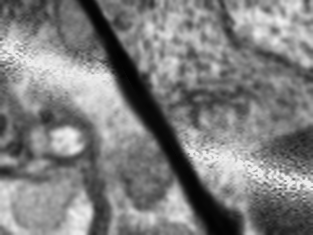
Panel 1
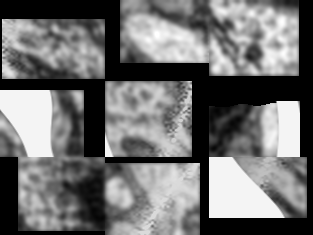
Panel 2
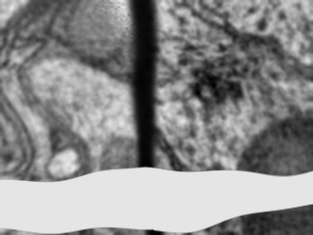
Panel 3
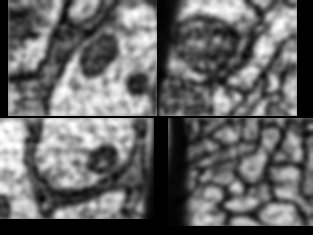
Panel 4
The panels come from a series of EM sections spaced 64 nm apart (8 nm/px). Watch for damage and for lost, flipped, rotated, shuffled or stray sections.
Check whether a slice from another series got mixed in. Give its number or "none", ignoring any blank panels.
4

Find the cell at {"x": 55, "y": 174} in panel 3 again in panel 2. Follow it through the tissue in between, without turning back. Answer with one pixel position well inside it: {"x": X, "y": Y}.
{"x": 116, "y": 192}

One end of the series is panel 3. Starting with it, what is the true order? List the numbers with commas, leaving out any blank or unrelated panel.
3, 1, 2

